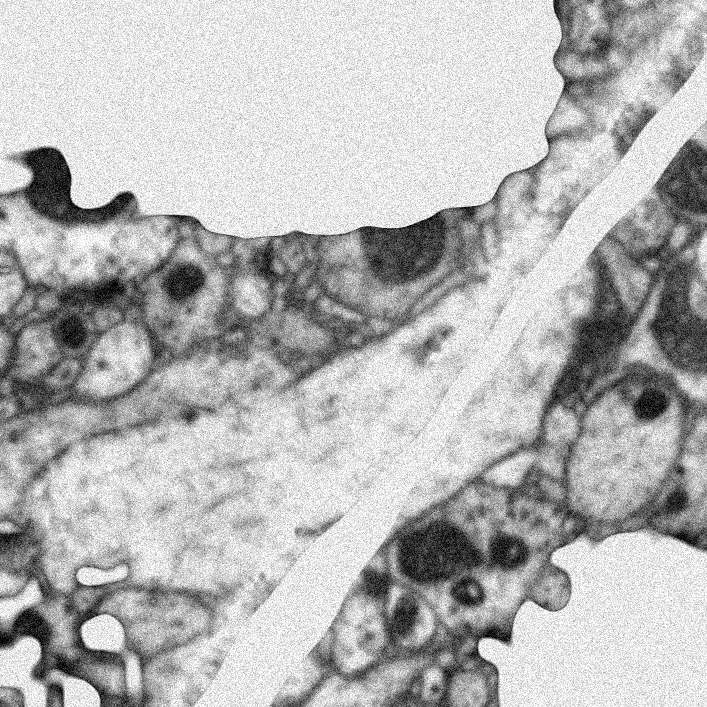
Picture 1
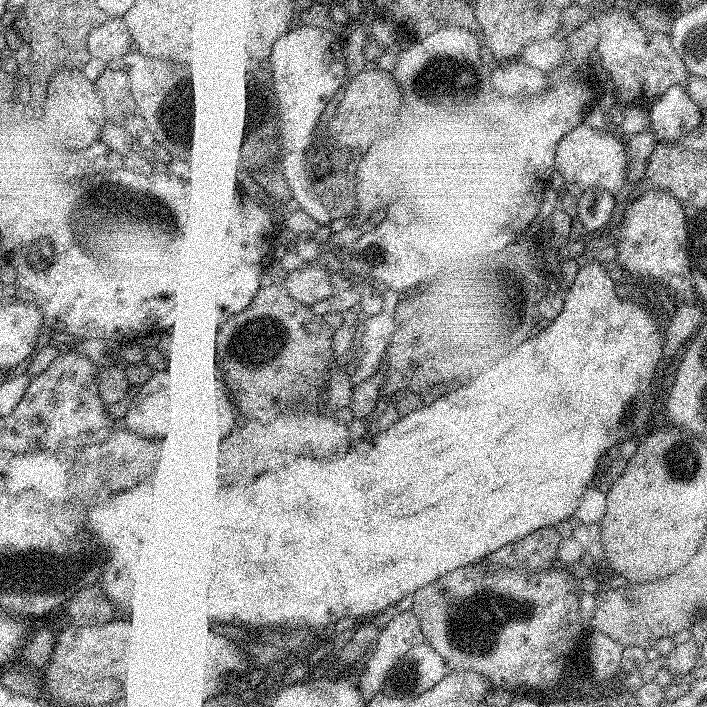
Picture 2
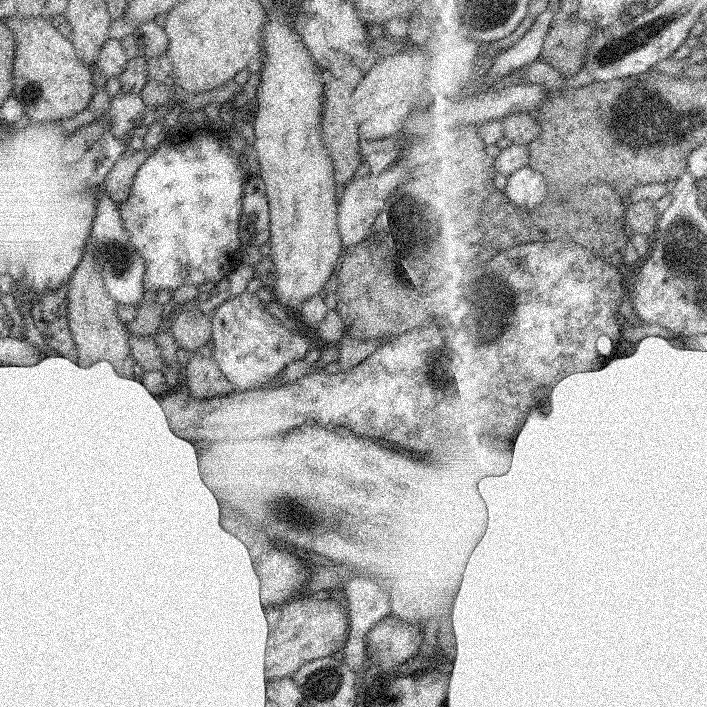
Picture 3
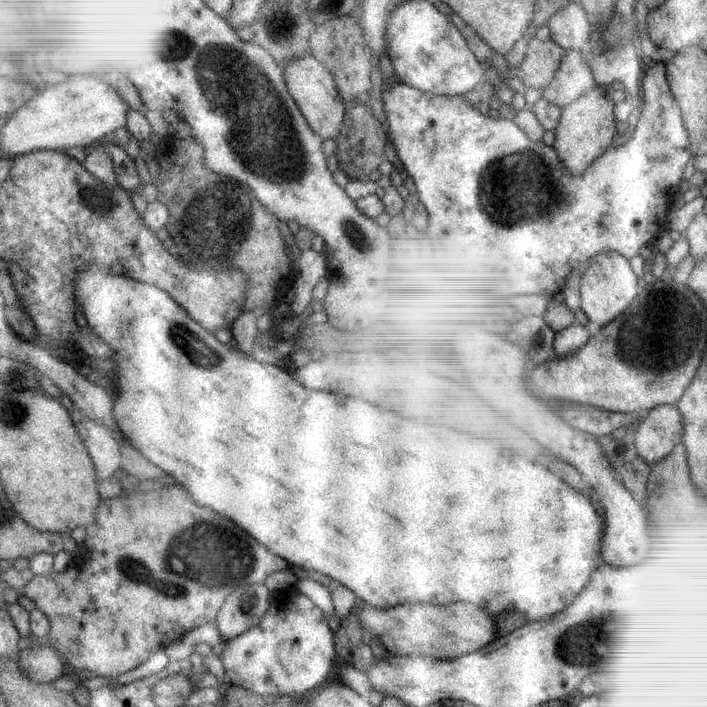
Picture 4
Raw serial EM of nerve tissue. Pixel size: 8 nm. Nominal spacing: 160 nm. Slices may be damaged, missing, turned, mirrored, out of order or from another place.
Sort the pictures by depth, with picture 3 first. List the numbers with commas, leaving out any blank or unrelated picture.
3, 4, 1, 2

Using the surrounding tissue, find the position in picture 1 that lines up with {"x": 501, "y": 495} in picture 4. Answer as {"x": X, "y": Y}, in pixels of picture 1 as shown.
{"x": 99, "y": 481}

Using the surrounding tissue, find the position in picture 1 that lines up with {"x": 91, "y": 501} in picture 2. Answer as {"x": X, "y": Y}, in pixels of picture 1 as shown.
{"x": 75, "y": 461}

